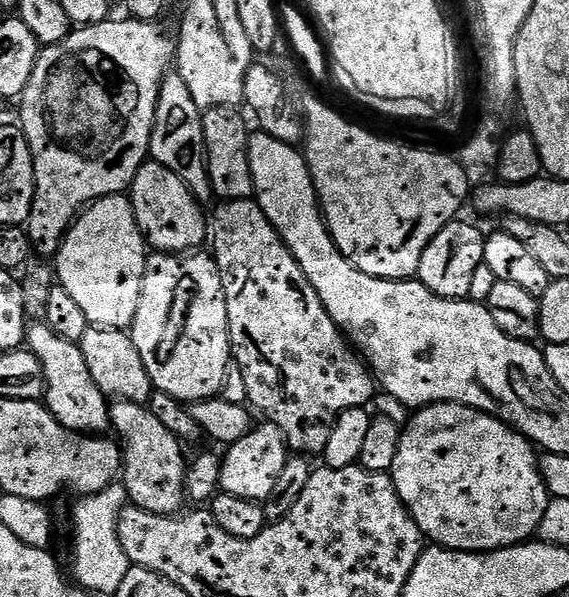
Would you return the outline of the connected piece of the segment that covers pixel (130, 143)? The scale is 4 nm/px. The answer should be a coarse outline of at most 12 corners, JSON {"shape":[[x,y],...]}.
{"shape":[[108,18],[43,47],[23,90],[31,246],[148,162],[177,47]]}

